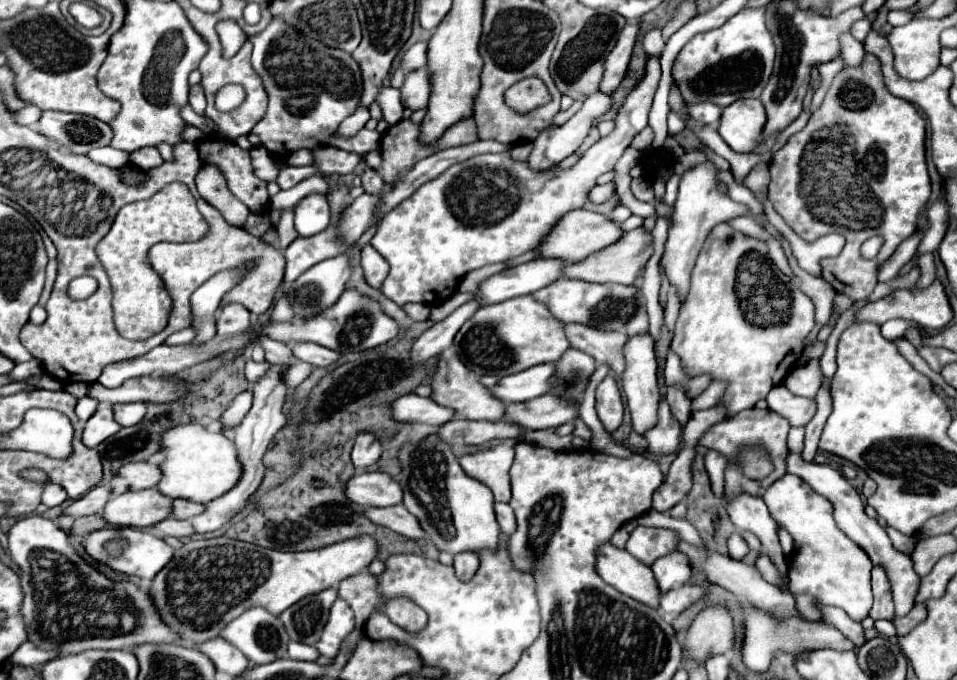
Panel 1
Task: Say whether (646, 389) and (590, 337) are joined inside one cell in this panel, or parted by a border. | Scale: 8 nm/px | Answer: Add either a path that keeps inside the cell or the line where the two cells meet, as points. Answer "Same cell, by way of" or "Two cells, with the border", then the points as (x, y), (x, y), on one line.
Two cells, with the border (620, 377), (622, 371), (625, 369), (624, 354), (622, 353), (622, 349), (623, 346), (627, 343), (628, 335)

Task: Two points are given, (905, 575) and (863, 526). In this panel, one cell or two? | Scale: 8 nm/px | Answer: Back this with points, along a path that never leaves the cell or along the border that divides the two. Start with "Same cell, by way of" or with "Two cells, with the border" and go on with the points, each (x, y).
Same cell, by way of (903, 577), (876, 536)

